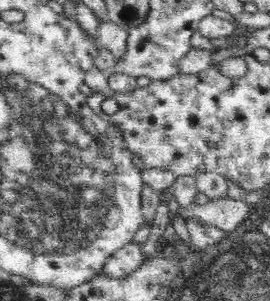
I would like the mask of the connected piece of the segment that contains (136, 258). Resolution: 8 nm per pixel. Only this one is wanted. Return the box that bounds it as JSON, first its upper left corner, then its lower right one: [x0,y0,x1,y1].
[100,242,143,279]

